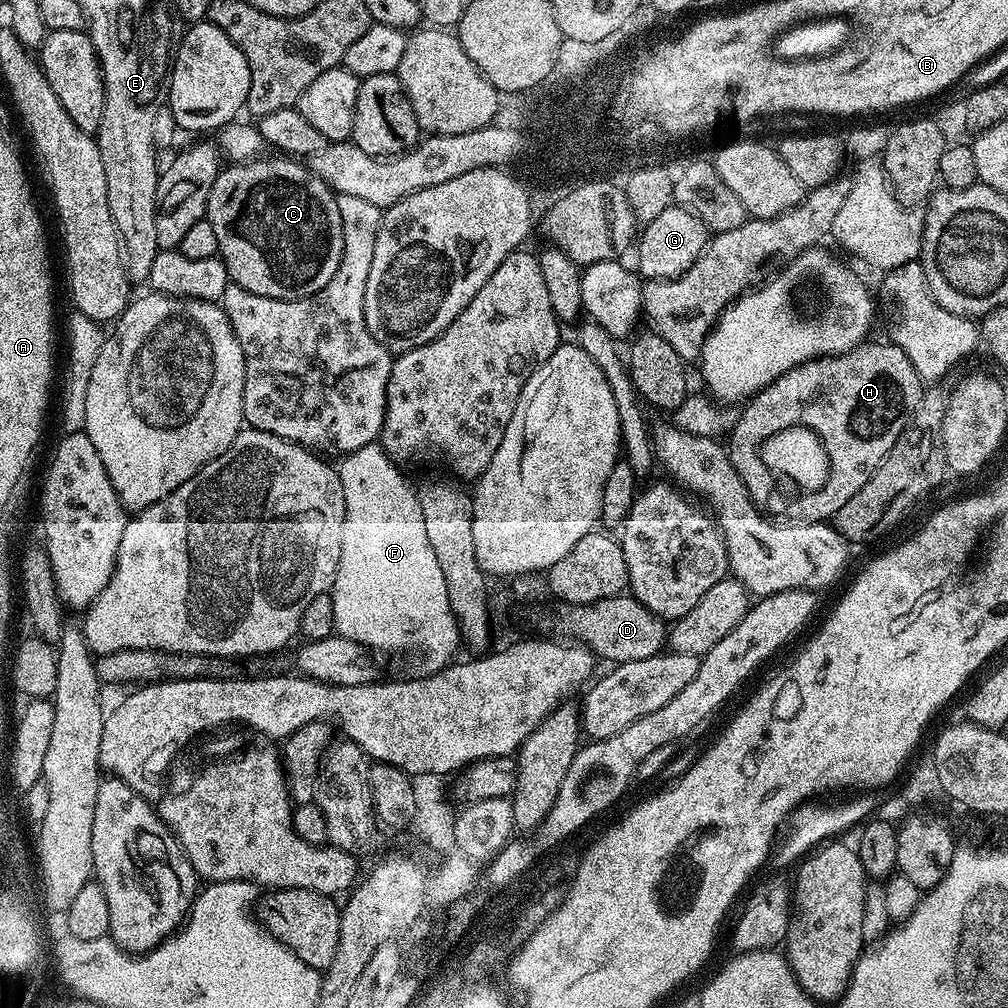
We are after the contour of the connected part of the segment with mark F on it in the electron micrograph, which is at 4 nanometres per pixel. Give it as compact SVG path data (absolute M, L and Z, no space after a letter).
M378 442L347 453L341 460L344 461L338 464L338 471L346 502L346 522L342 534L342 554L330 589L335 631L376 654L417 652L424 659L425 673L447 668L453 663L455 656L452 655L456 647L461 647L462 639L459 622L451 610L442 566L438 566L434 546L430 546L430 538L426 536L419 495L396 469L399 468L397 461L384 453L383 446Z

